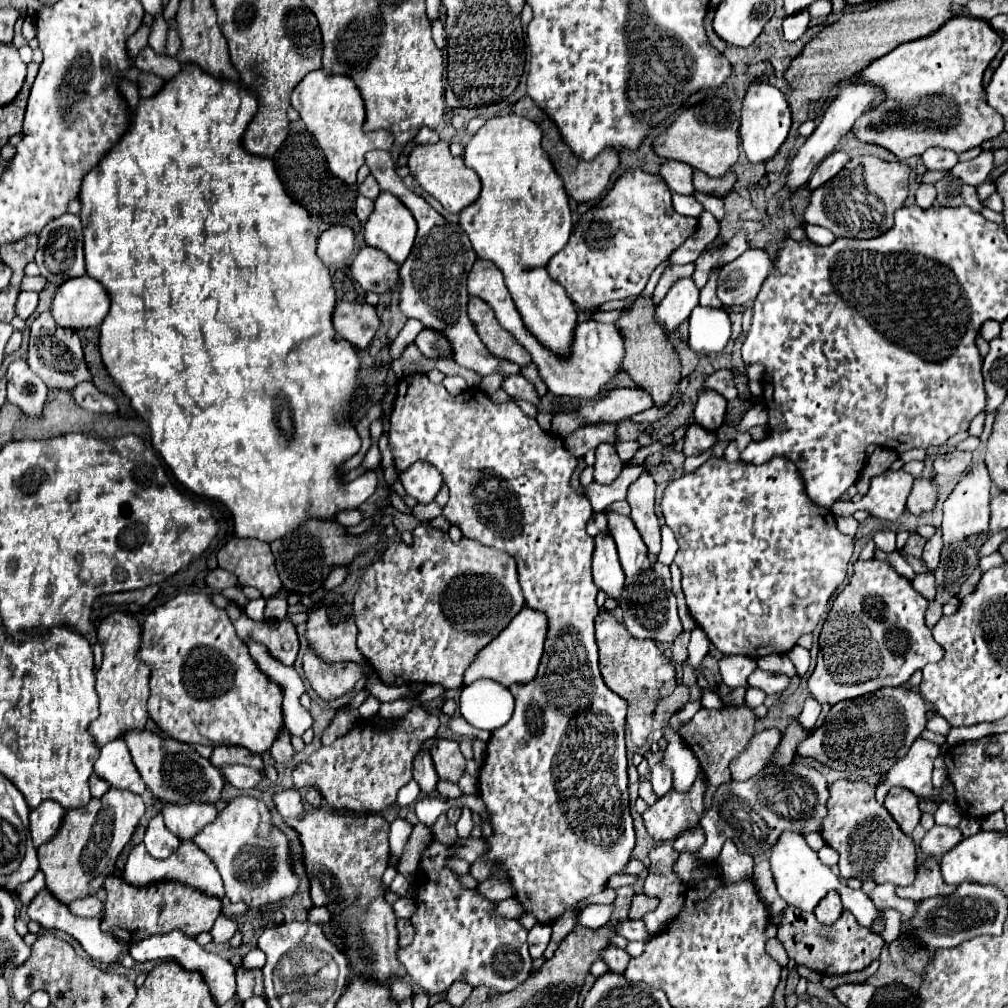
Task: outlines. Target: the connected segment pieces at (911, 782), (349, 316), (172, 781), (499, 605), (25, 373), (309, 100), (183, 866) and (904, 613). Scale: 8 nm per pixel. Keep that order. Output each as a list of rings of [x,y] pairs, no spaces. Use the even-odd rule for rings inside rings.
[[[915,739],[911,749],[903,759],[899,759],[889,771],[885,785],[877,791],[877,801],[881,803],[885,799],[887,789],[891,787],[905,787],[913,791],[919,799],[925,801],[939,801],[941,789],[935,789],[931,783],[931,771],[933,761],[939,755],[939,745],[927,741],[927,739]]]
[[[339,301],[333,311],[333,325],[335,331],[347,339],[357,349],[365,349],[377,329],[381,327],[377,309],[369,303],[343,303]]]
[[[149,731],[141,733],[129,733],[129,737],[123,737],[131,757],[135,761],[137,771],[141,773],[145,785],[151,789],[157,801],[161,803],[173,803],[173,805],[187,805],[187,803],[217,803],[221,789],[225,785],[223,775],[209,763],[209,759],[203,759],[193,745],[179,743],[171,737],[159,737]]]
[[[421,523],[413,531],[411,545],[391,543],[383,557],[365,571],[353,601],[359,629],[357,647],[385,685],[439,683],[445,689],[457,689],[463,687],[463,673],[477,653],[509,625],[523,605],[511,555],[465,537],[459,543],[451,543],[447,533]]]
[[[15,359],[7,367],[7,401],[21,407],[27,415],[39,415],[47,399],[45,383],[29,369],[23,359]]]
[[[321,69],[311,71],[293,89],[291,105],[299,111],[301,121],[305,123],[307,131],[315,137],[319,149],[325,155],[329,171],[337,179],[341,179],[345,185],[355,185],[357,171],[363,165],[365,153],[373,149],[389,151],[389,147],[393,145],[393,135],[389,135],[387,131],[365,133],[361,129],[363,119],[365,119],[365,105],[353,81],[345,79],[343,75],[325,75]]]
[[[139,843],[129,859],[127,859],[127,865],[125,865],[125,879],[127,883],[131,883],[133,887],[139,887],[139,885],[151,885],[151,883],[161,883],[161,881],[175,881],[175,883],[181,883],[181,885],[187,885],[187,887],[193,887],[209,897],[217,897],[217,899],[223,899],[225,897],[225,889],[223,889],[223,881],[221,881],[221,875],[219,871],[215,869],[213,861],[209,861],[209,857],[197,849],[197,845],[193,843],[181,843],[181,847],[165,861],[157,861],[153,857],[149,857],[149,853],[145,851],[145,845]]]
[[[875,559],[857,561],[849,585],[835,597],[821,629],[817,667],[809,677],[811,695],[819,703],[835,705],[843,699],[861,697],[883,687],[901,687],[915,671],[921,671],[925,665],[939,661],[943,657],[943,649],[935,643],[931,629],[925,625],[925,611],[927,599],[913,589],[909,579],[893,571],[891,565]]]

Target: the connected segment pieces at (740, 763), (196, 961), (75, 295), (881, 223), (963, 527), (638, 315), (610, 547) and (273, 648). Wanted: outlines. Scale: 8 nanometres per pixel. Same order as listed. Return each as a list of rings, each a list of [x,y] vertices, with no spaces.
[[[763,729],[753,735],[753,741],[749,741],[749,749],[741,753],[741,757],[731,761],[731,775],[735,781],[747,781],[753,775],[757,775],[763,767],[769,765],[773,753],[777,751],[781,743],[781,731],[779,729]]]
[[[181,931],[153,935],[149,939],[143,939],[143,941],[135,943],[135,945],[131,945],[131,957],[137,963],[145,963],[145,961],[151,961],[151,959],[167,959],[167,957],[171,957],[171,959],[179,961],[185,969],[203,973],[203,977],[205,977],[211,993],[213,993],[213,999],[217,999],[217,1005],[223,1005],[225,1001],[229,1001],[235,995],[235,967],[227,959],[223,959],[219,955],[213,955],[213,953],[207,953],[203,947],[197,945],[197,941],[193,937],[187,937]]]
[[[89,275],[75,277],[57,287],[51,315],[67,329],[99,327],[109,311],[109,295],[99,281]]]
[[[853,157],[849,165],[823,187],[815,189],[805,211],[805,223],[829,229],[835,237],[873,239],[893,227],[893,213],[907,199],[909,167],[877,157]]]
[[[975,463],[969,473],[957,483],[957,487],[951,491],[947,501],[943,503],[943,545],[949,547],[953,543],[959,543],[971,535],[989,533],[989,473],[985,469],[985,463]]]
[[[637,299],[631,307],[631,311],[617,321],[617,327],[623,329],[625,339],[625,361],[623,369],[635,379],[639,387],[649,391],[653,395],[655,405],[665,405],[671,397],[671,393],[677,389],[677,383],[681,379],[679,375],[679,359],[675,355],[673,345],[669,343],[665,331],[653,321],[653,305],[651,299]]]
[[[599,533],[595,539],[593,581],[599,589],[607,593],[607,597],[613,597],[613,599],[621,597],[625,573],[621,569],[617,547],[613,545],[613,537],[609,537],[609,533]]]
[[[229,603],[225,607],[237,637],[243,643],[255,641],[267,647],[269,655],[277,661],[281,661],[283,665],[293,665],[297,651],[299,651],[299,639],[295,633],[295,627],[291,623],[287,623],[287,619],[267,619],[267,621],[253,621],[247,617],[247,613],[237,605],[237,603]]]

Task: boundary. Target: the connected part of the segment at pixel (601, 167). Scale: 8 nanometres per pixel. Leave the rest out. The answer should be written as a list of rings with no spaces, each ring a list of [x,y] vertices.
[[[527,97],[519,99],[517,103],[513,103],[511,109],[513,109],[517,115],[525,115],[527,119],[535,121],[535,123],[541,127],[543,139],[549,139],[549,141],[543,141],[541,147],[543,147],[543,151],[549,155],[549,159],[551,159],[553,169],[557,171],[557,175],[563,179],[563,187],[565,187],[567,195],[569,195],[571,199],[575,199],[575,203],[589,203],[589,201],[595,201],[595,199],[599,199],[599,197],[603,195],[603,191],[605,191],[607,185],[609,185],[609,179],[611,179],[613,171],[619,167],[619,155],[617,155],[617,153],[613,153],[611,149],[607,149],[605,153],[597,155],[593,161],[581,161],[581,159],[577,159],[577,157],[571,153],[571,149],[561,141],[561,135],[559,135],[555,123],[553,123],[537,105],[529,103]]]

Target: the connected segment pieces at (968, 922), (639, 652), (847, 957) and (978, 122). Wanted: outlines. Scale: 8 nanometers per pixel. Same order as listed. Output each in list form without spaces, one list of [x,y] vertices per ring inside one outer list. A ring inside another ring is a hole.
[[[965,883],[959,885],[953,895],[921,901],[919,917],[913,919],[913,927],[921,937],[923,945],[929,945],[929,949],[949,949],[979,935],[1001,935],[1005,917],[1007,901],[1003,893],[997,893],[997,889],[991,887]]]
[[[601,611],[595,617],[595,635],[597,635],[597,645],[599,645],[599,669],[601,669],[603,681],[613,693],[621,695],[629,703],[627,725],[631,729],[633,743],[646,743],[651,734],[651,715],[653,715],[653,709],[655,709],[655,699],[671,695],[671,691],[675,687],[675,667],[671,665],[669,659],[663,657],[663,653],[657,649],[657,645],[653,641],[635,639],[633,635],[629,635],[625,625],[619,623],[609,611]]]
[[[793,907],[783,909],[781,923],[777,927],[777,939],[785,947],[787,957],[795,961],[795,965],[809,967],[821,975],[859,971],[877,959],[885,945],[881,937],[875,937],[867,927],[861,927],[849,911],[843,911],[833,925],[821,925],[813,913],[803,913]]]
[[[959,15],[945,21],[931,35],[903,43],[885,57],[873,61],[873,65],[865,67],[859,75],[875,85],[881,85],[887,93],[887,99],[881,109],[873,109],[861,119],[857,119],[857,125],[853,125],[857,139],[881,145],[895,153],[899,159],[907,159],[913,155],[921,155],[929,147],[943,147],[961,153],[979,147],[985,139],[997,137],[1003,131],[1003,121],[1001,115],[987,105],[983,89],[983,71],[1001,49],[1001,43],[1003,39],[987,21]]]

